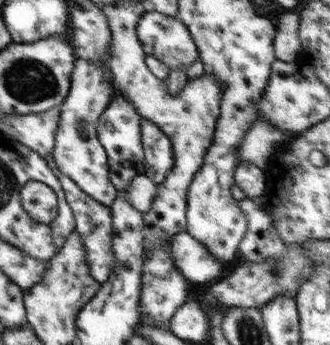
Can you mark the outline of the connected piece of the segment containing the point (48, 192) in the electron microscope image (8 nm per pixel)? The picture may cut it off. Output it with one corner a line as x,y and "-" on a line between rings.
31,181
22,188
21,198
26,211
38,222
47,224
54,219
58,208
58,199
48,185

